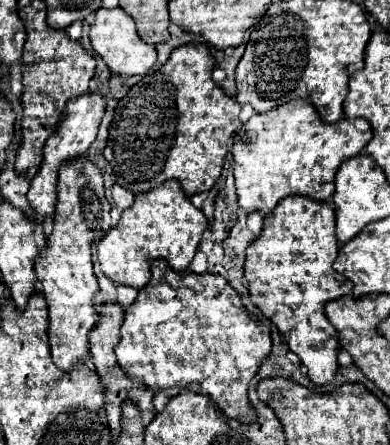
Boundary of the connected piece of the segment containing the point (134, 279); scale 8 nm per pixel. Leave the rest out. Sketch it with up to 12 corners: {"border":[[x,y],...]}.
{"border":[[175,179],[135,197],[99,241],[101,271],[143,289],[187,271],[207,219]]}

